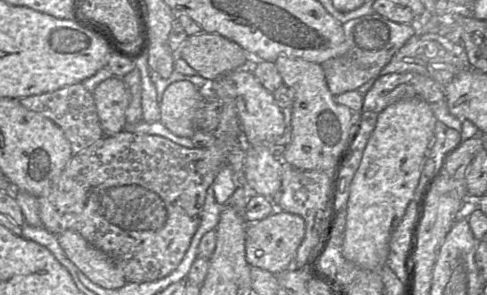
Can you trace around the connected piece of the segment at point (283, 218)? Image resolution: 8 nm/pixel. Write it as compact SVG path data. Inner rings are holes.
M275 208L266 218L247 223L245 232L245 257L250 266L267 270L273 274L281 273L295 258L297 249L305 235L305 221L297 214Z

